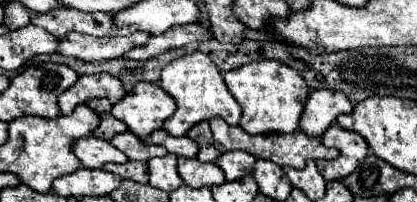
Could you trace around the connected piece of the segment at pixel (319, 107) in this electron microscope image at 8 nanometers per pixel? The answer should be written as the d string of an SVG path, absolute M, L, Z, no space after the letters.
M314 89L308 95L304 113L300 117L300 131L304 131L308 137L322 137L338 115L350 113L352 109L352 103L342 91Z

